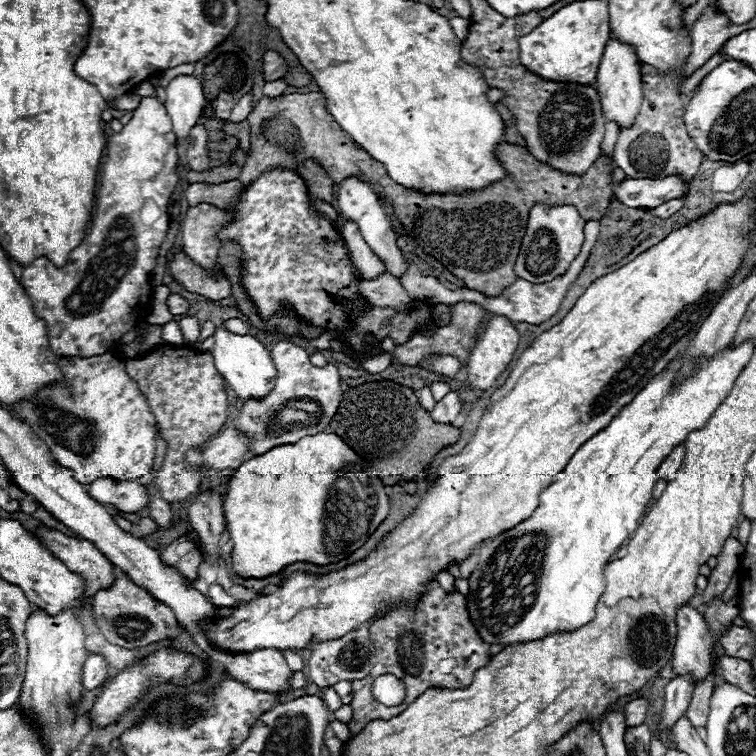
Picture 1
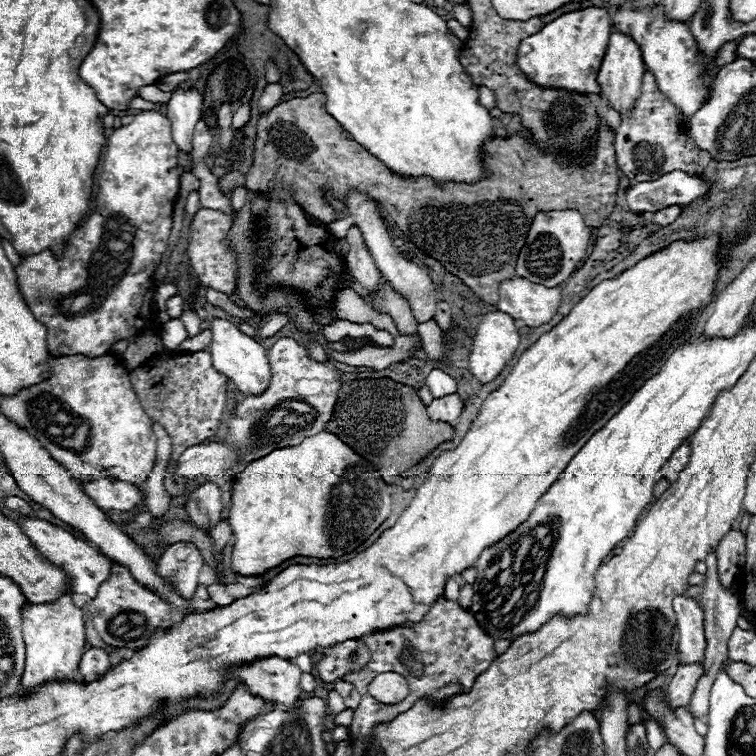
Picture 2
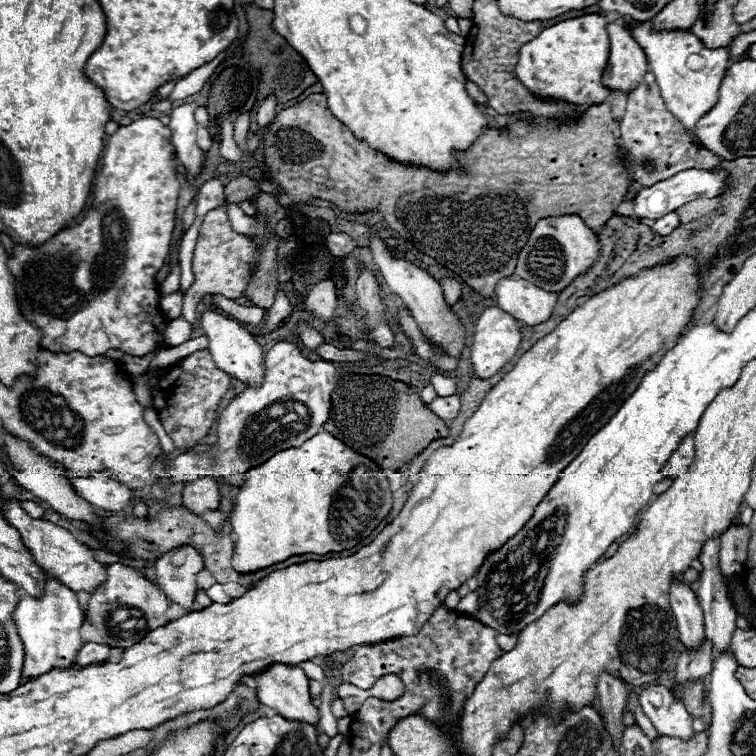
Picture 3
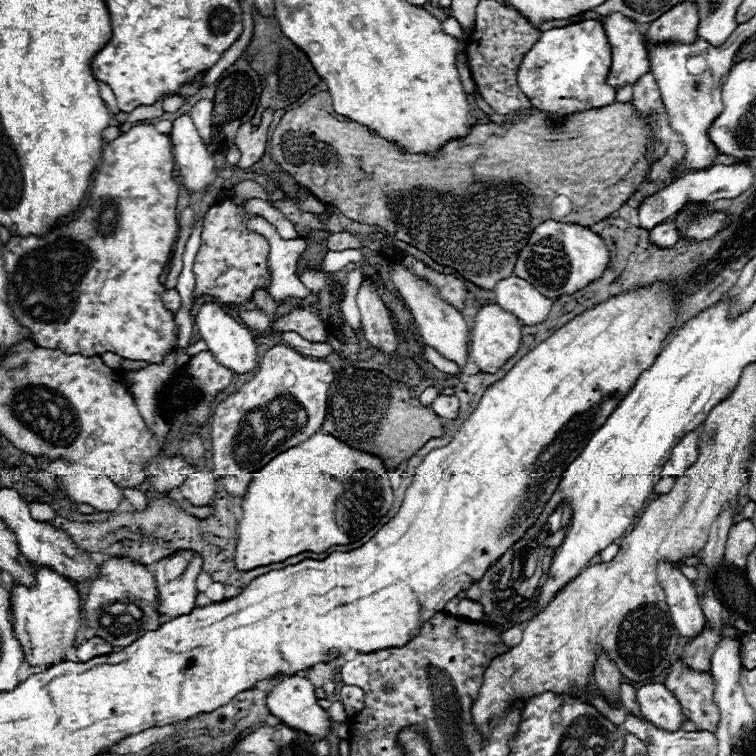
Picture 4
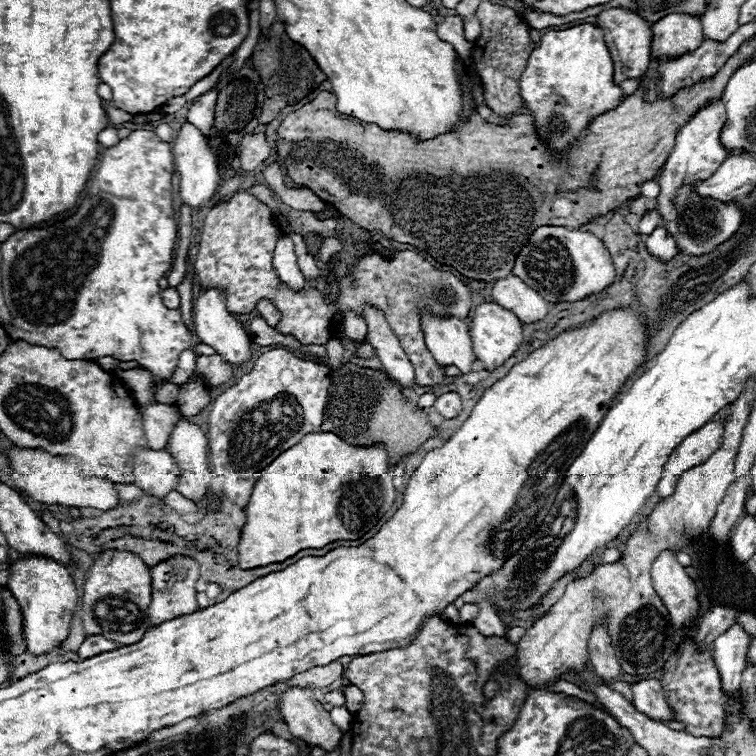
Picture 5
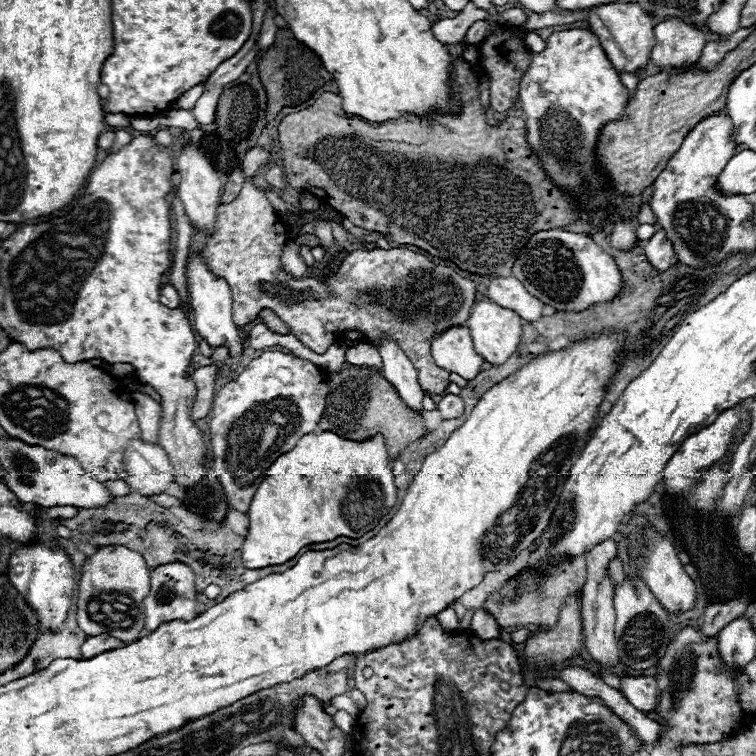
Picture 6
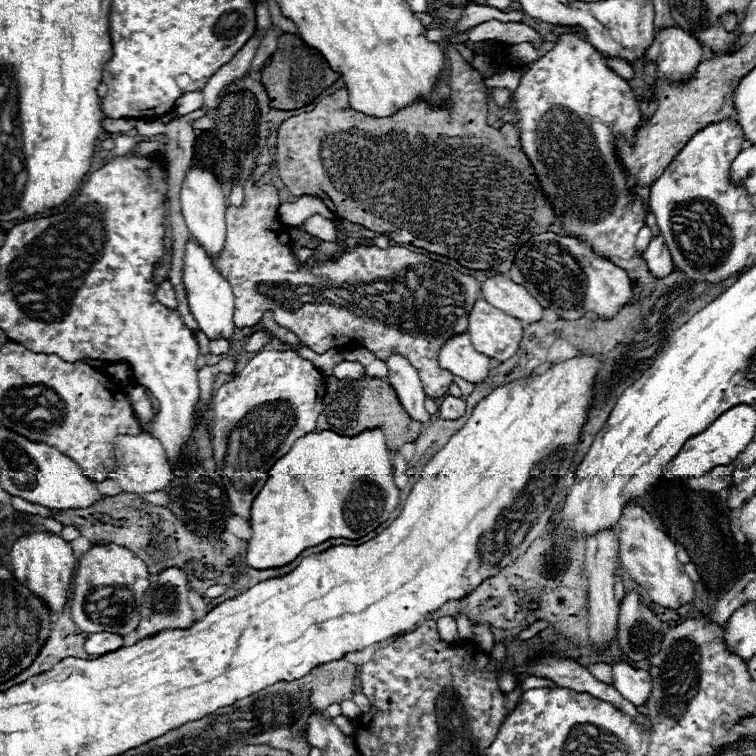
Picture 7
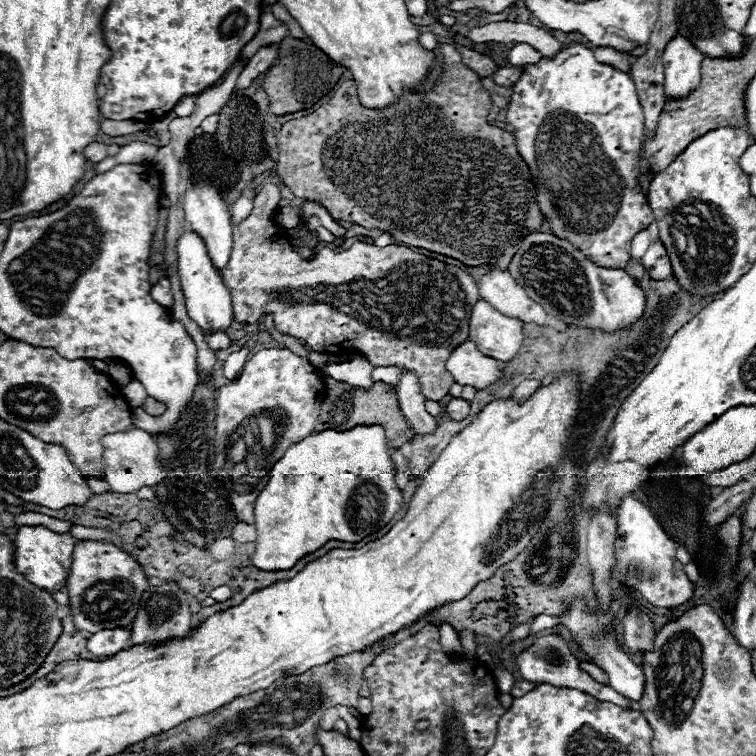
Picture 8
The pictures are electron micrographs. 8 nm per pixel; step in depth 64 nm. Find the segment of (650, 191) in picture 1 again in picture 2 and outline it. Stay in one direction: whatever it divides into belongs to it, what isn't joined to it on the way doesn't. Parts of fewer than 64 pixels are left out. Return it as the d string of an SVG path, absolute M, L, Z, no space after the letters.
M670 172L654 182L640 182L626 190L626 202L636 214L658 212L672 204L686 206L710 190L710 180L698 174Z

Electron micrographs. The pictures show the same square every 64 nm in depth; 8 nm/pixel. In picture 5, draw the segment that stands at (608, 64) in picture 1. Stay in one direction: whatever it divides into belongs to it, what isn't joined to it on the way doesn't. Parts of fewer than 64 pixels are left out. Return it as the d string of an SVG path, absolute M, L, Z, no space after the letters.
M626 8L602 10L596 16L596 24L604 30L604 42L614 62L614 82L620 84L626 78L640 78L650 66L650 44L652 44L652 24L640 18L636 12Z

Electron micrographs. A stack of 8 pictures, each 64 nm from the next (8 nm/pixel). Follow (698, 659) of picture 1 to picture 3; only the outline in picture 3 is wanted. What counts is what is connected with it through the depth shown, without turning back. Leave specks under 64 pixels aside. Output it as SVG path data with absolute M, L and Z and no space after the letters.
M682 580L670 584L670 608L674 612L680 640L686 648L696 648L704 640L704 618L696 592Z

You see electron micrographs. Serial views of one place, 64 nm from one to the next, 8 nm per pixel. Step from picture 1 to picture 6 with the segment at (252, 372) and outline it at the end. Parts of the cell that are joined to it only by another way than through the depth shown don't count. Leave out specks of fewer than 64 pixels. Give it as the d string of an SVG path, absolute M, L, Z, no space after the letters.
M200 254L190 256L186 264L186 278L188 278L188 298L190 298L190 310L194 320L194 330L210 344L210 346L228 346L232 356L238 356L242 352L240 344L240 328L232 320L232 292L224 278L218 278L210 272L206 262Z

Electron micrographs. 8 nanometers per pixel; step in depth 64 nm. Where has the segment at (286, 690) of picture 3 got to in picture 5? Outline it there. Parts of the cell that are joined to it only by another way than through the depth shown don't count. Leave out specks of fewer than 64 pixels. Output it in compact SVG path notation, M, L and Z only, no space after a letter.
M290 688L288 692L284 692L282 696L282 704L280 704L282 716L290 728L290 732L298 738L302 738L304 742L312 744L312 746L320 746L324 752L334 752L340 746L342 740L342 730L338 726L332 724L330 714L322 708L322 704L316 700L314 692L310 688Z

